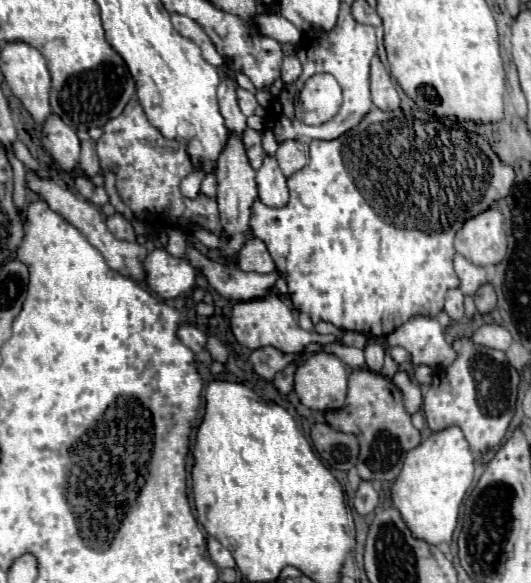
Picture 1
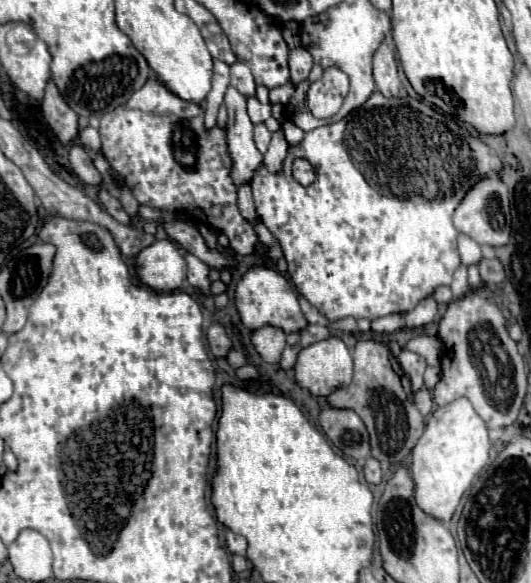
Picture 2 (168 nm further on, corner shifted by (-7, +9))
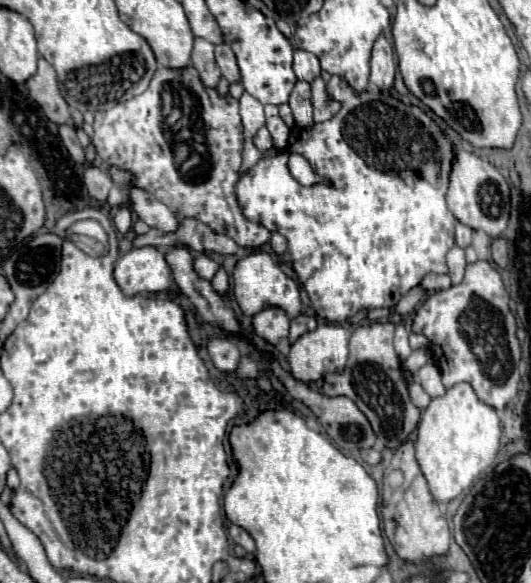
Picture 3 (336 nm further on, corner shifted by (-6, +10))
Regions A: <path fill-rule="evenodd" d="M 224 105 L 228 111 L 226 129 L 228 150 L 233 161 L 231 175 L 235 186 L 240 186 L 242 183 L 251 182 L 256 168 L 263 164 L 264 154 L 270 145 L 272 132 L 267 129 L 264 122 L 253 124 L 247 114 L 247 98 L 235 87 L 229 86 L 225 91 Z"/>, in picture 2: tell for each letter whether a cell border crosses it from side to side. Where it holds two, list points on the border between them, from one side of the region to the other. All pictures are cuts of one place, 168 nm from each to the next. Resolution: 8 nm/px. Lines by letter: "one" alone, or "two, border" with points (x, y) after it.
A: two, border (254, 124), (252, 135), (254, 145), (263, 154)

